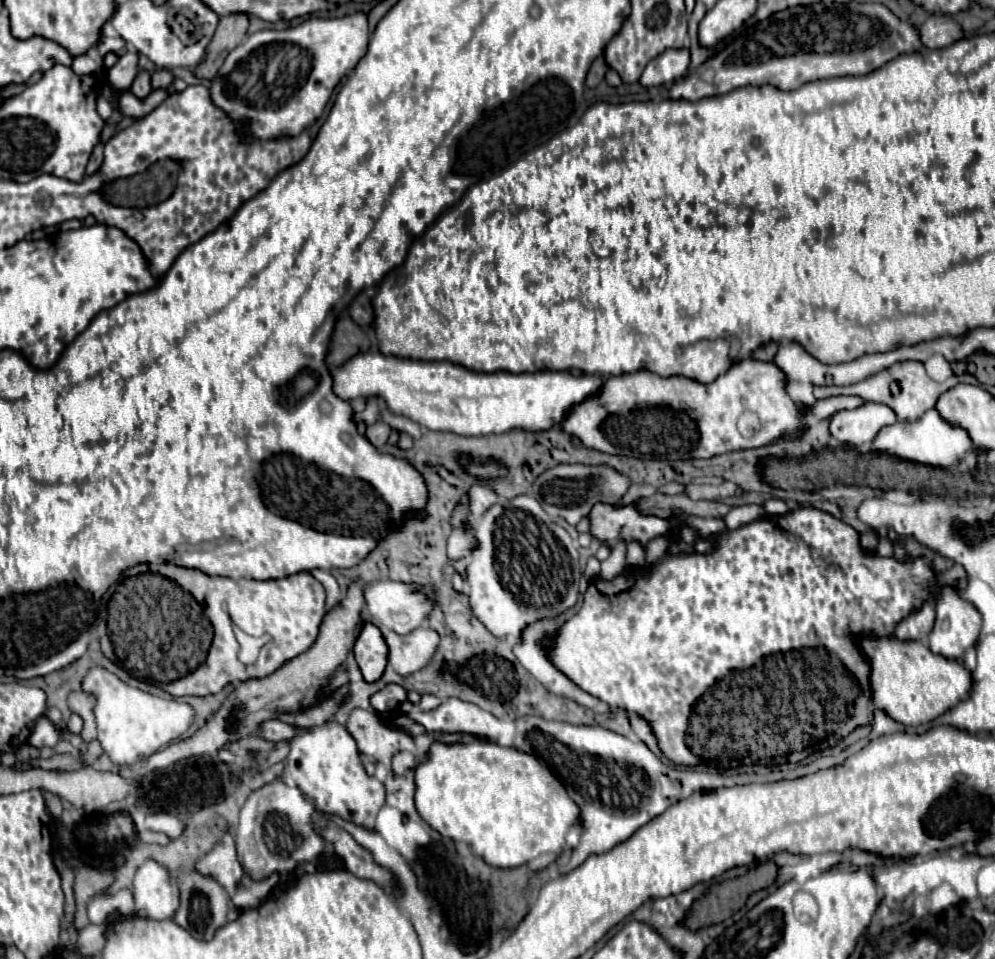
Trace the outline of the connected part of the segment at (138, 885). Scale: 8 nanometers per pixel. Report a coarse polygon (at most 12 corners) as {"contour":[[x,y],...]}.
{"contour":[[148,859],[134,877],[138,917],[170,919],[178,885]]}

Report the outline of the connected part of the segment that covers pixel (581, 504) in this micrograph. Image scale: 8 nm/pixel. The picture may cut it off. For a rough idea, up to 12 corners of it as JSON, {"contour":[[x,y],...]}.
{"contour":[[556,465],[534,481],[550,517],[576,525],[630,479],[606,465]]}

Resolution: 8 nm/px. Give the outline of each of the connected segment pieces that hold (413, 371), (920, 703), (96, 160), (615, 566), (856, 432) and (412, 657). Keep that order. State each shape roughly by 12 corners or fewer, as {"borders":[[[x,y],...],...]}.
{"borders":[[[358,353],[342,399],[432,431],[548,431],[604,377]],[[856,639],[874,705],[930,723],[970,695],[962,661],[920,641]],[[102,143],[92,149],[86,175],[92,175],[102,165]],[[624,539],[612,547],[600,577],[614,579],[626,569]],[[866,403],[830,417],[838,443],[864,447],[896,421],[888,405]],[[428,627],[408,635],[382,629],[400,675],[422,669],[438,647]]]}

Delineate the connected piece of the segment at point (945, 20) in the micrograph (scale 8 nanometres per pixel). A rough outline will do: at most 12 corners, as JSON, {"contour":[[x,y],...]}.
{"contour":[[932,15],[920,25],[928,49],[952,45],[964,37],[948,15]]}

